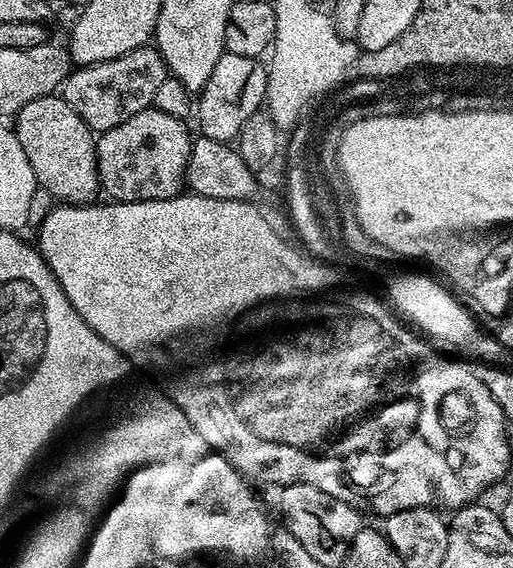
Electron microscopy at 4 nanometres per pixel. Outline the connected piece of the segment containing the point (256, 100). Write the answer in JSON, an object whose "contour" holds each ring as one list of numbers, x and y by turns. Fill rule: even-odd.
{"contour":[[239,53,221,55,195,103,196,118,201,118,200,134,223,143,236,140,245,127,247,117,262,110,268,80,269,72,260,58,239,57]]}

